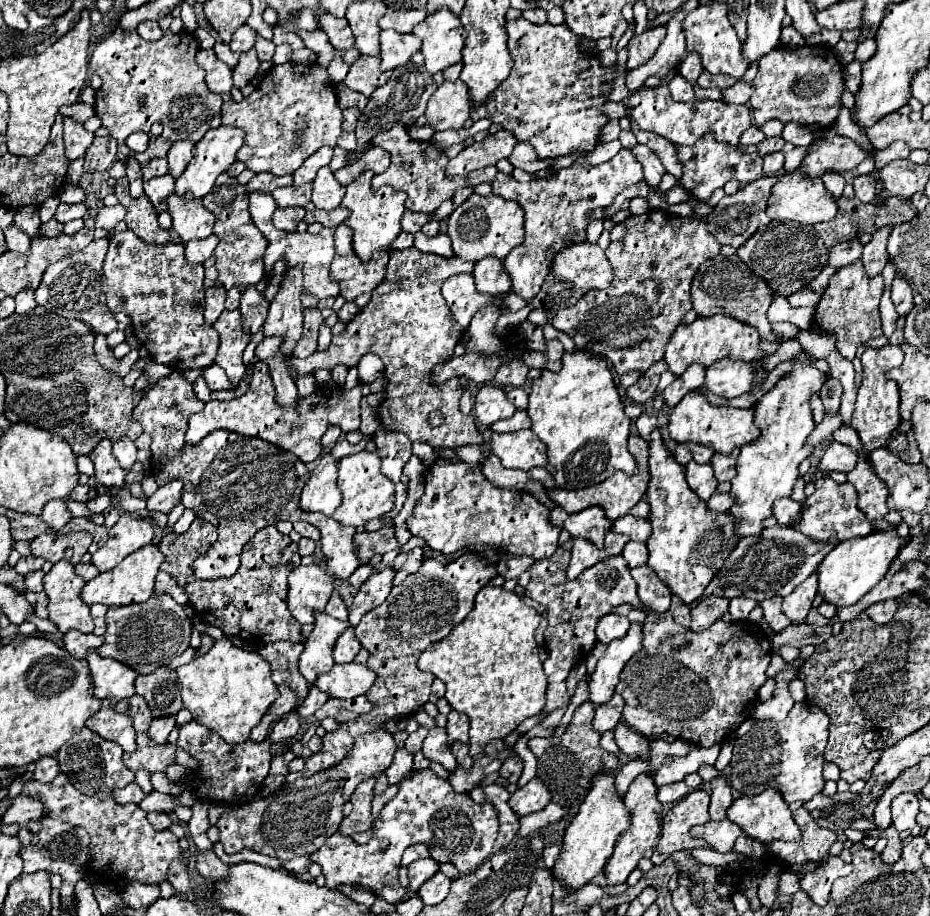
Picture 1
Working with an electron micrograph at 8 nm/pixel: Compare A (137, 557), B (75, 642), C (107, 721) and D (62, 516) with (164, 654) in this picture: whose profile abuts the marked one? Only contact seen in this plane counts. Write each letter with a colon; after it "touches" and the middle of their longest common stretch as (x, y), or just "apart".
A: touches (131, 603)
B: touches (102, 644)
C: apart
D: apart

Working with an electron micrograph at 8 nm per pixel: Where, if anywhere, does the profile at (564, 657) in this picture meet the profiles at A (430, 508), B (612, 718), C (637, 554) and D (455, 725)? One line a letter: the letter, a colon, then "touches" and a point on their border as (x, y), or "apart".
A: touches (548, 556)
B: apart
C: touches (626, 561)
D: apart

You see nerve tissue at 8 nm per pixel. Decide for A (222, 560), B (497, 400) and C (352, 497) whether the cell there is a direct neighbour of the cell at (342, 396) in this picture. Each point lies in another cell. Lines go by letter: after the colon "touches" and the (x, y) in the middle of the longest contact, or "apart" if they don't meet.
A: touches (239, 434)
B: apart
C: apart

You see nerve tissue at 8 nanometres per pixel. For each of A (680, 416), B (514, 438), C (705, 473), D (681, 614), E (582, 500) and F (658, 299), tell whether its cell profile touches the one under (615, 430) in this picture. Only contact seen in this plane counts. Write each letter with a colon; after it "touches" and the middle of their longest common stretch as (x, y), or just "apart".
A: apart
B: touches (544, 443)
C: apart
D: apart
E: touches (613, 473)
F: touches (599, 356)

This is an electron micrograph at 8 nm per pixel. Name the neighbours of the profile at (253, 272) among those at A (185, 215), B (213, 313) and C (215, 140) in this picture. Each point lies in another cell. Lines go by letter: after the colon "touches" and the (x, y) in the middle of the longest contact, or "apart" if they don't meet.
A: touches (210, 213)
B: touches (223, 285)
C: touches (214, 184)

